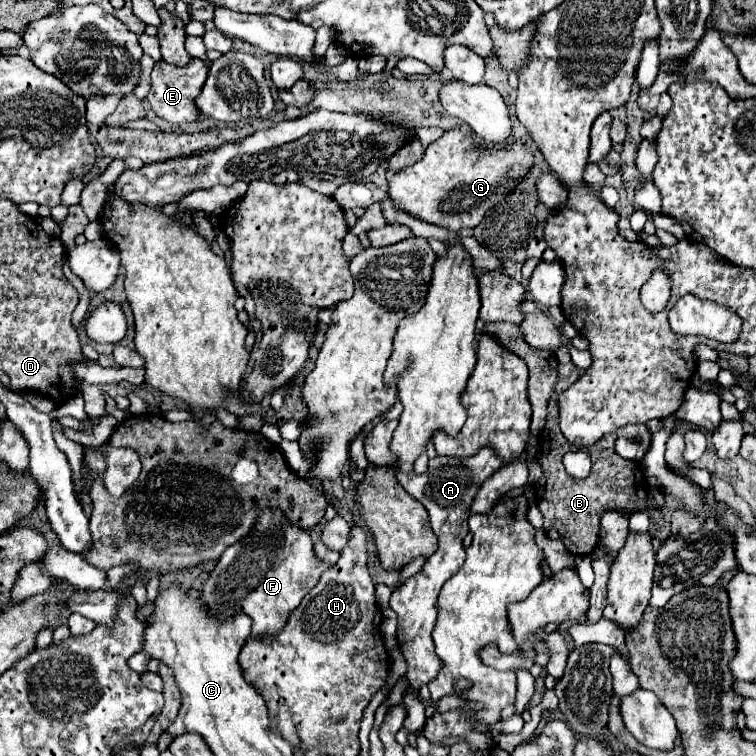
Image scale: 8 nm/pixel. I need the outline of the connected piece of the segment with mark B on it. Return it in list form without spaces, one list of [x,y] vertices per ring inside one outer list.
[[[558,394],[552,396],[548,404],[548,418],[546,426],[540,434],[540,456],[536,462],[542,466],[542,478],[536,482],[536,498],[538,508],[544,516],[544,532],[552,540],[562,540],[564,546],[568,546],[568,552],[574,556],[586,556],[592,554],[598,546],[598,530],[600,530],[600,516],[608,510],[620,510],[620,512],[634,512],[636,508],[642,508],[648,496],[648,484],[644,480],[644,474],[640,472],[640,464],[632,460],[624,460],[614,452],[614,440],[616,434],[602,436],[596,444],[592,444],[586,452],[592,458],[592,472],[584,480],[576,480],[572,476],[566,476],[566,470],[562,466],[562,456],[570,450],[578,450],[574,444],[568,444],[564,440],[564,434],[558,426],[558,408],[556,408]]]

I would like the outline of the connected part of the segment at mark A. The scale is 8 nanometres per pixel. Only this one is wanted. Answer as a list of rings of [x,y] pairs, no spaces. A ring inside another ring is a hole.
[[[482,448],[476,456],[468,456],[464,460],[458,460],[452,456],[430,458],[428,470],[424,474],[396,472],[396,480],[400,482],[400,486],[428,510],[430,526],[440,542],[440,548],[436,550],[436,554],[424,562],[422,570],[416,576],[408,578],[398,590],[394,590],[390,600],[390,608],[398,614],[398,648],[402,650],[408,662],[406,678],[410,688],[414,690],[426,686],[440,672],[440,658],[434,652],[434,640],[432,640],[432,628],[438,616],[436,600],[444,582],[452,578],[458,572],[458,568],[464,564],[462,538],[468,532],[470,504],[478,488],[482,486],[482,482],[488,480],[502,466],[504,466],[504,460],[500,460],[496,452],[492,452],[492,448]]]

